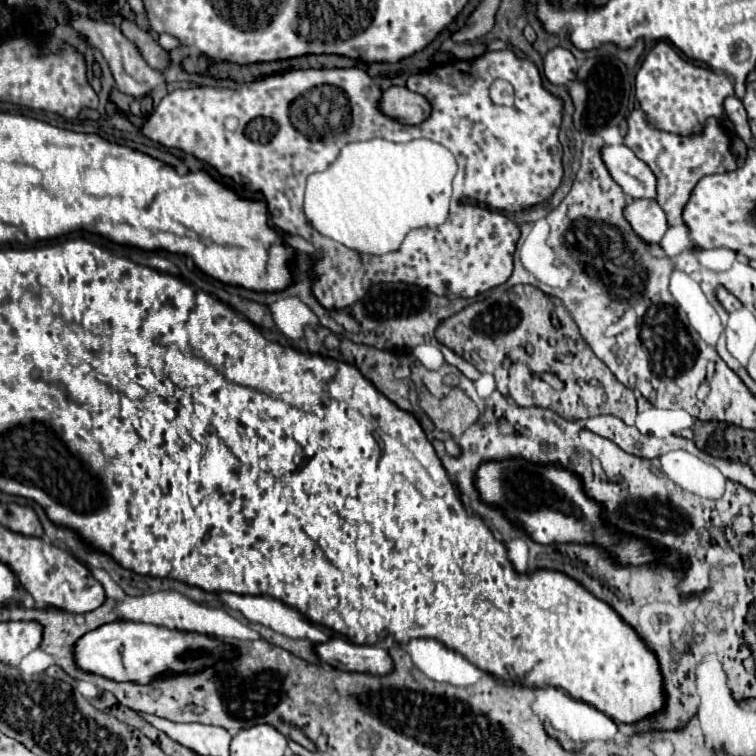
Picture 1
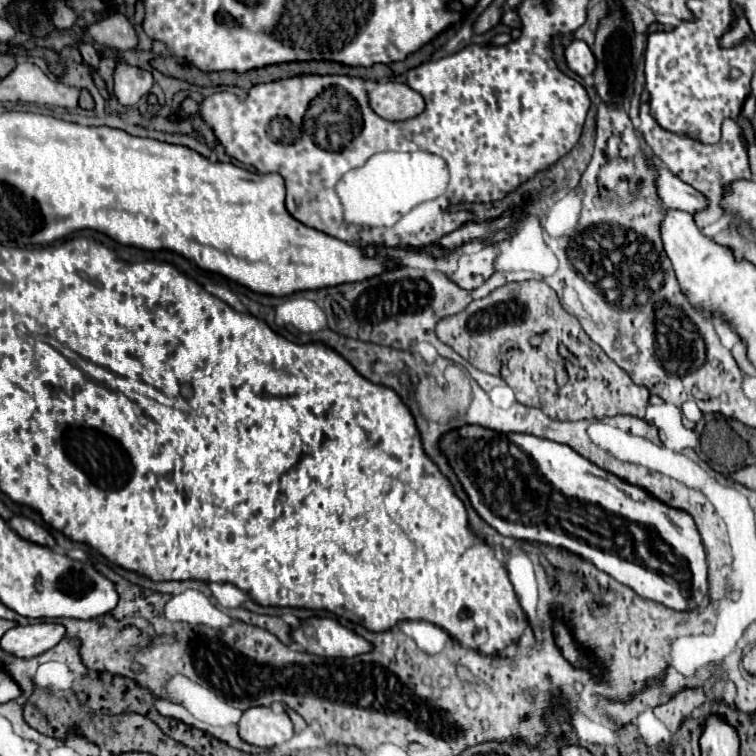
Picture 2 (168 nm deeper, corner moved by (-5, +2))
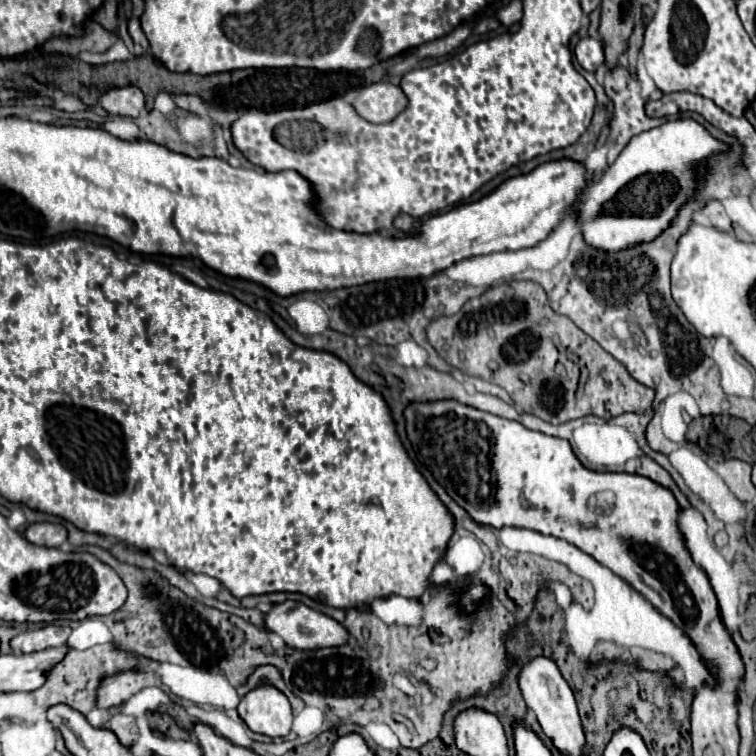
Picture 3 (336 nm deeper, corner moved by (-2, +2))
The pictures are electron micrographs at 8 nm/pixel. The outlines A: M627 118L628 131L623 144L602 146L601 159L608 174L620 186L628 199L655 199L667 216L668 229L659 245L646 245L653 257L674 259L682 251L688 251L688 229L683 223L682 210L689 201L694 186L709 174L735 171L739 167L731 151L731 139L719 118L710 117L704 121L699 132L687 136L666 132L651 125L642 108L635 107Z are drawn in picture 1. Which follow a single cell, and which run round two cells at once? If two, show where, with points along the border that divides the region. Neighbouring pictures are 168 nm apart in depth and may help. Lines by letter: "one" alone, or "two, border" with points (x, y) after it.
A: two, border (623, 144), (655, 176), (655, 199)

